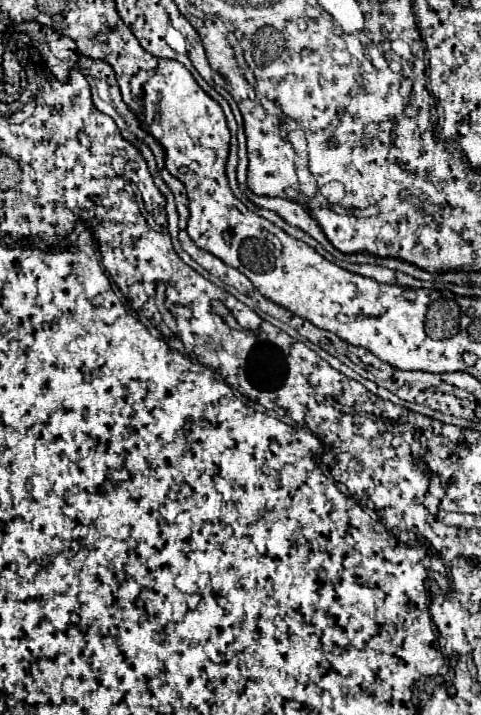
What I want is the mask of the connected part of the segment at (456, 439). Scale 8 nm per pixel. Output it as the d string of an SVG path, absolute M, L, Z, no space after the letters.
M442 424L441 425L441 434L449 438L455 444L462 444L464 443L464 436L462 438L463 430L457 426L451 424Z

